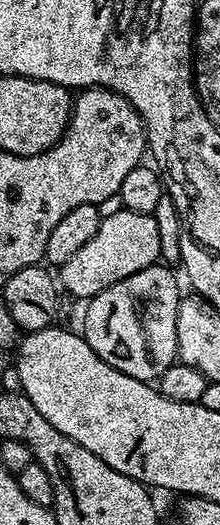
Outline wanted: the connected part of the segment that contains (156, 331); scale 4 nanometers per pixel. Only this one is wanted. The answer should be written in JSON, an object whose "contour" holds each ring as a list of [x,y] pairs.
{"contour":[[[161,263],[153,264],[150,268],[132,274],[132,278],[124,278],[124,282],[116,282],[116,286],[108,286],[100,294],[90,297],[85,305],[86,317],[82,320],[81,331],[84,333],[88,346],[96,350],[96,354],[108,366],[120,370],[137,380],[147,382],[157,381],[168,366],[178,360],[178,347],[176,346],[176,310],[180,299],[178,280],[169,272],[169,267]]]}

